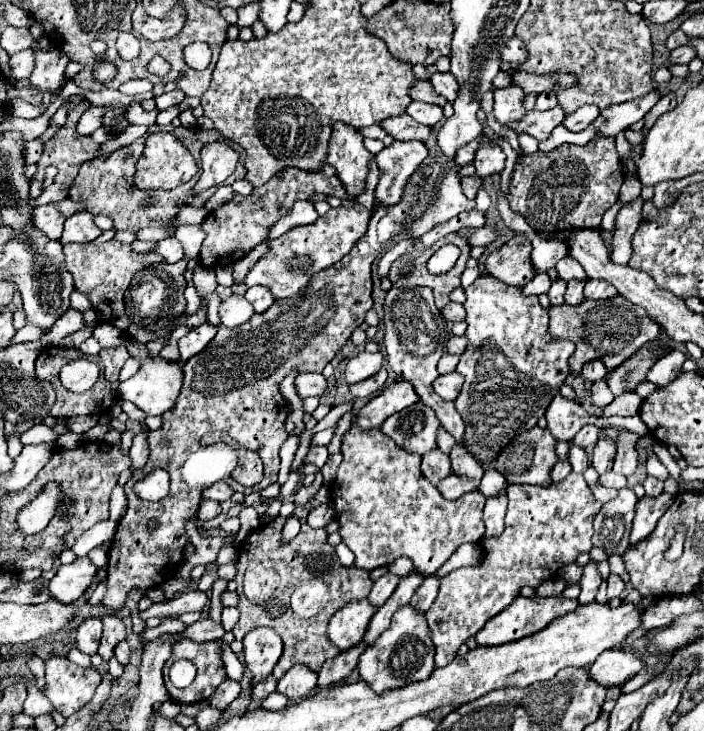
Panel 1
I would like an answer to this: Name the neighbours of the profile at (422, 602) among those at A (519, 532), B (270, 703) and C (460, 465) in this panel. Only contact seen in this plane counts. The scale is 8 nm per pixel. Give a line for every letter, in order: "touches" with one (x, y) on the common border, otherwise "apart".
A: touches (436, 595)
B: apart
C: apart

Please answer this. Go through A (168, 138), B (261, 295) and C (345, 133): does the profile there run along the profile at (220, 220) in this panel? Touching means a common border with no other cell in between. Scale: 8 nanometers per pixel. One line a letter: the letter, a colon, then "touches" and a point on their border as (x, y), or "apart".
A: apart
B: apart
C: touches (343, 186)

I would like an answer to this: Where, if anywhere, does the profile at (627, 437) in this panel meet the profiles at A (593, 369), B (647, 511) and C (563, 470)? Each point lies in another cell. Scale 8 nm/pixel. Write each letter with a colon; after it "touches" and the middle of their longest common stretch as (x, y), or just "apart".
A: apart
B: apart
C: apart

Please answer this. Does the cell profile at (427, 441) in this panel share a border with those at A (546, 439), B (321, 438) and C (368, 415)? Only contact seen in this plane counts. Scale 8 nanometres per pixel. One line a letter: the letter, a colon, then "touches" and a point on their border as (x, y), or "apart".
A: apart
B: apart
C: touches (399, 411)

